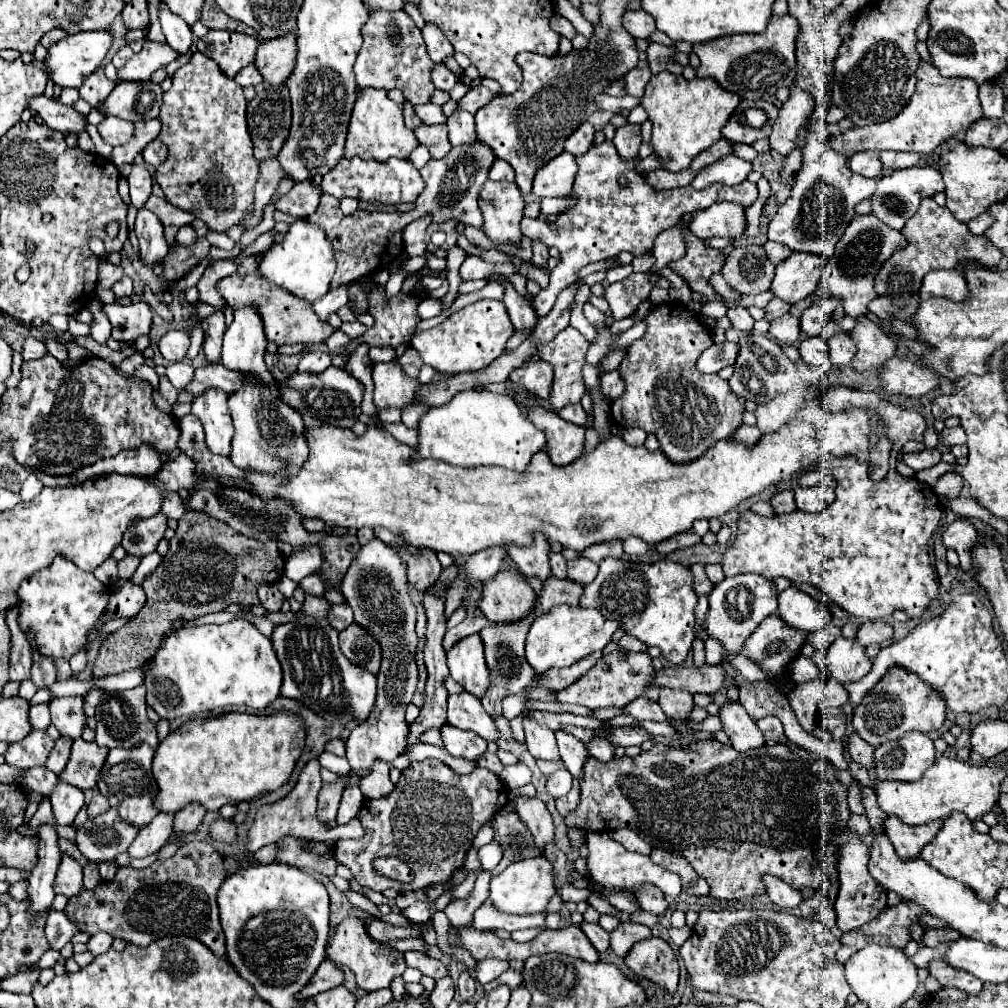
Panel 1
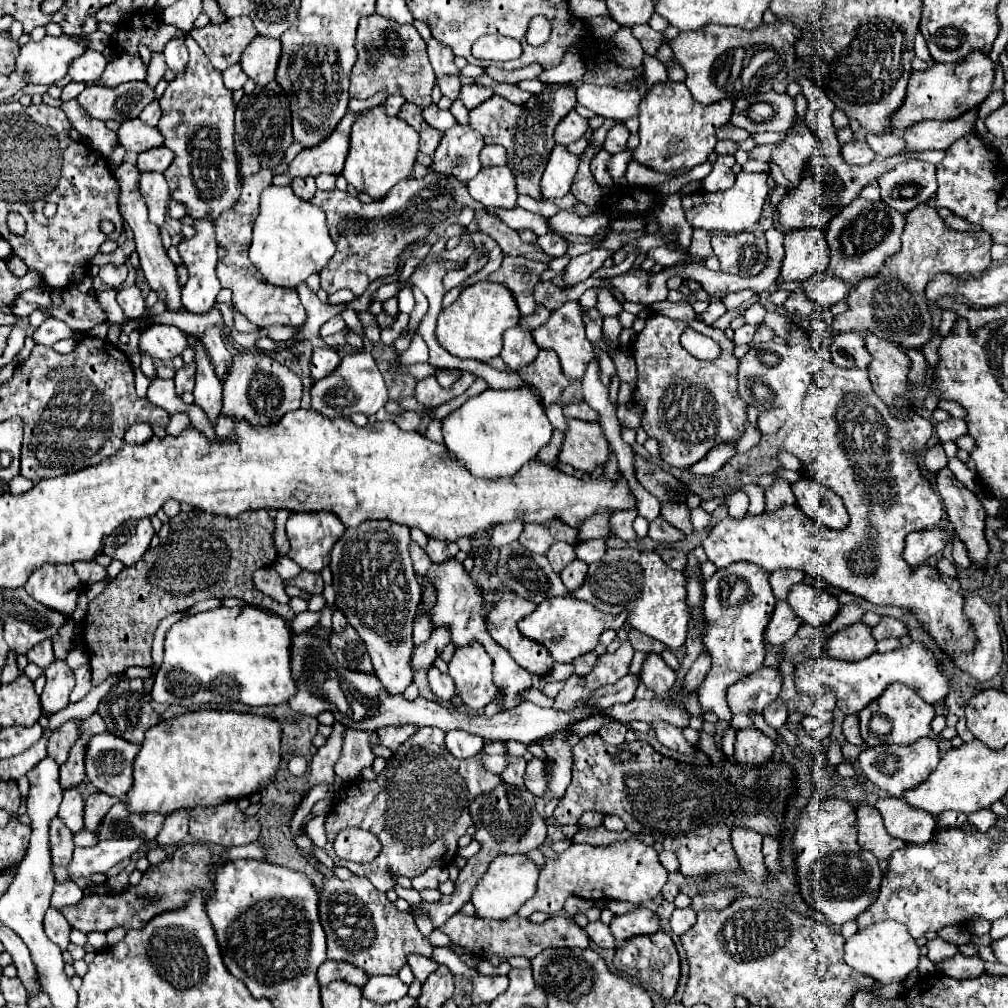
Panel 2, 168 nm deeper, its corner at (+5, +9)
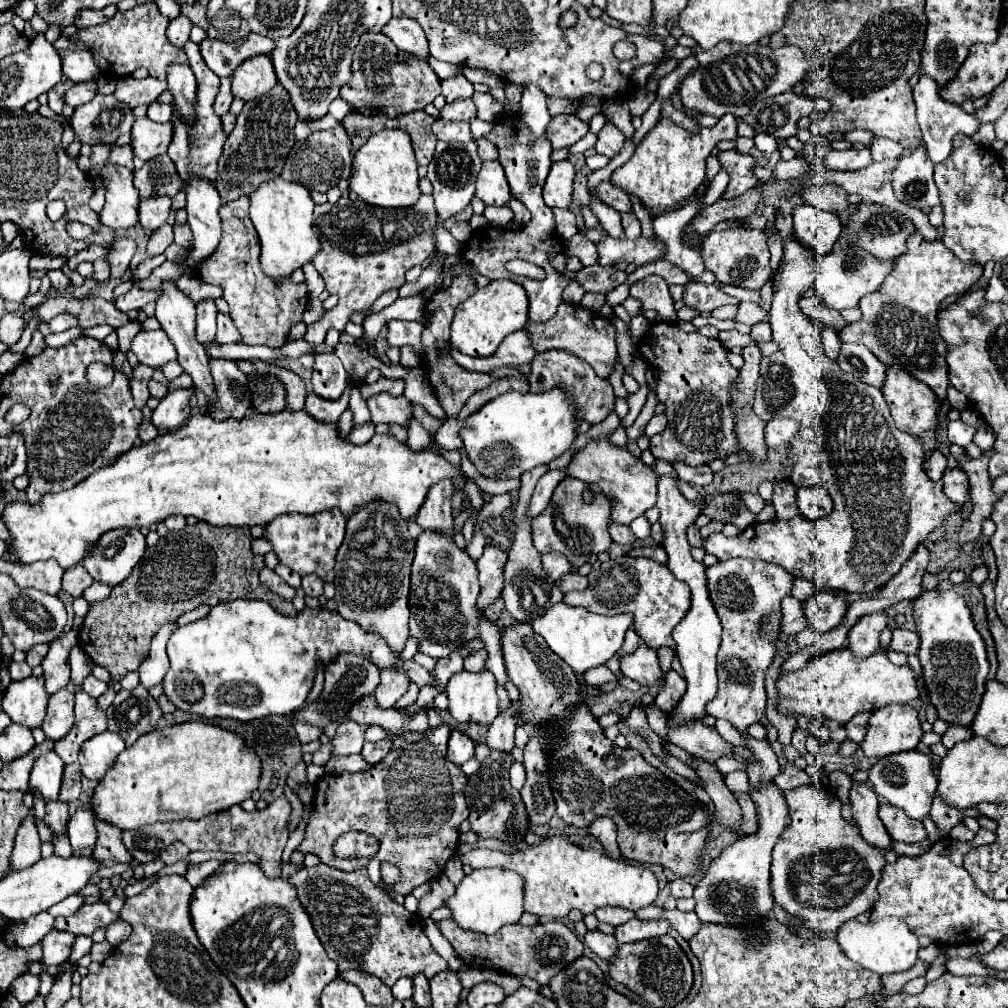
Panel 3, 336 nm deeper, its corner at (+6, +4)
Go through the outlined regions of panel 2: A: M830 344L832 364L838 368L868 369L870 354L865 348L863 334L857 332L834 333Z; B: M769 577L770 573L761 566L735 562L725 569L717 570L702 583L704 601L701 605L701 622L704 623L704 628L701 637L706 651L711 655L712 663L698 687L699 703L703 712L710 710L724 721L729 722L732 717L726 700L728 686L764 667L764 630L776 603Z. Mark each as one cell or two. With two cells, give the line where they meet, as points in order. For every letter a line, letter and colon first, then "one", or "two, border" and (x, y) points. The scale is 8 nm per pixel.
A: one
B: one

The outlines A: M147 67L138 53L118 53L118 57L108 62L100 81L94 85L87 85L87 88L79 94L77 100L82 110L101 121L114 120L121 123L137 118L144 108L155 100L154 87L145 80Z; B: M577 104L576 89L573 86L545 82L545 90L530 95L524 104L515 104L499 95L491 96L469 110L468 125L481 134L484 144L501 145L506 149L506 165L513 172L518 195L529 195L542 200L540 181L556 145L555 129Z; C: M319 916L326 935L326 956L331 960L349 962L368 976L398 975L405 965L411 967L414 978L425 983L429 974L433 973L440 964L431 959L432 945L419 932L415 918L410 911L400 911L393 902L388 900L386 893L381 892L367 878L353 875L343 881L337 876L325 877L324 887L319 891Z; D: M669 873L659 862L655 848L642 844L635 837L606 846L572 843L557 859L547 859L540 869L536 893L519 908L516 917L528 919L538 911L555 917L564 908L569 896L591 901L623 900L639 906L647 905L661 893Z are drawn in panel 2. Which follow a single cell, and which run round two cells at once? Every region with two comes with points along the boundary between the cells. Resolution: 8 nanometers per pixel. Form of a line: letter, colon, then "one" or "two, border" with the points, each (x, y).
A: two, border (144, 80), (129, 80), (113, 86), (94, 85)
B: one
C: two, border (430, 957), (410, 952), (405, 957), (406, 963)
D: one

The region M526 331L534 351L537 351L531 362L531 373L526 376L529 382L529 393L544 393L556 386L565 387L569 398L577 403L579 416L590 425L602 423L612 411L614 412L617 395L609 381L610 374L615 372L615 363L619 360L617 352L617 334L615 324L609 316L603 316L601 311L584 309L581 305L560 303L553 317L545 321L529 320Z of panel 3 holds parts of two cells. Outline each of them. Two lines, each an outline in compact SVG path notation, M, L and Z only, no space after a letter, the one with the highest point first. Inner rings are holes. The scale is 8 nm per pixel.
M563 302L549 320L529 320L526 331L534 351L565 349L587 361L604 379L609 379L610 374L615 372L615 363L619 360L616 328L611 318L603 316L601 311L591 311L581 305Z
M550 349L544 352L537 352L534 360L531 362L531 373L526 376L529 382L529 393L544 393L556 386L565 387L569 398L577 403L579 416L586 420L590 425L602 423L612 411L614 412L617 395L609 379L600 377L596 370L588 364L587 361L580 359L573 352L565 349Z

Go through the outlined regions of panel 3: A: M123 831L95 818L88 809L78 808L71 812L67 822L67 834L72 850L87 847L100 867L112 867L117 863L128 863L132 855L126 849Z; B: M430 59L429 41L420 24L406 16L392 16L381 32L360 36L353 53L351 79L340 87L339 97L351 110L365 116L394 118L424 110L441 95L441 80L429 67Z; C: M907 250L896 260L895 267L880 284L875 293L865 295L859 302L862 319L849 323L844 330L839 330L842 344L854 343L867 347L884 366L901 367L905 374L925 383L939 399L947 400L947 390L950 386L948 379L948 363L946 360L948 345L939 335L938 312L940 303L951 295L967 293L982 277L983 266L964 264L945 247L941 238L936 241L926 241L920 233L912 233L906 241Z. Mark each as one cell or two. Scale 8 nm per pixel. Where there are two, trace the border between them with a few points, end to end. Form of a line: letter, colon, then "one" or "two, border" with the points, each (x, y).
A: two, border (95, 818), (96, 839), (93, 849)
B: two, border (380, 32), (383, 32), (399, 50), (403, 50), (428, 64)
C: one

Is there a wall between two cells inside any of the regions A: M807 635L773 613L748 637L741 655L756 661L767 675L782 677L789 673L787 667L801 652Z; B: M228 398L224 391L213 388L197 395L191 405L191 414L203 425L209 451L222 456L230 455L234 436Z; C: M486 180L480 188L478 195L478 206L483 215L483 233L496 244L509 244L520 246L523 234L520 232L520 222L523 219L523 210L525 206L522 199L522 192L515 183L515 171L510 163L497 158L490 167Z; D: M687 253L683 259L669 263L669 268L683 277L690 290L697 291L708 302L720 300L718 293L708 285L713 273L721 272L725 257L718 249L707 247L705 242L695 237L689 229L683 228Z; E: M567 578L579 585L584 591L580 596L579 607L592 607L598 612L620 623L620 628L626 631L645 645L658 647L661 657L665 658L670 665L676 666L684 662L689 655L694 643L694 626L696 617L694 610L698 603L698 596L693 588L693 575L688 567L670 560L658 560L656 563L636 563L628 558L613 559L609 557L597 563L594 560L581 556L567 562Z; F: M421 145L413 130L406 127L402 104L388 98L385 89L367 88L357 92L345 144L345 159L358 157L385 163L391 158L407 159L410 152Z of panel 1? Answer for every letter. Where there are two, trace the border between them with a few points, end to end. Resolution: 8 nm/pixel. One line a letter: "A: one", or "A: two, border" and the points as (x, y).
A: one
B: one
C: two, border (489, 177), (491, 180), (514, 182)
D: one
E: two, border (598, 563), (596, 575), (585, 588)
F: one

